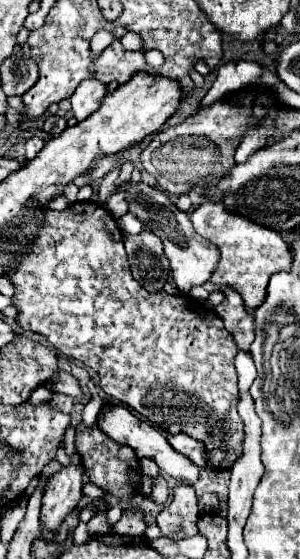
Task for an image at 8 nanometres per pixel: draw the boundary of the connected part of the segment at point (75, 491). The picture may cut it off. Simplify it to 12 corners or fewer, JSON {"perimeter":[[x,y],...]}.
{"perimeter":[[68,465],[52,475],[40,523],[58,533],[82,499],[82,469]]}

